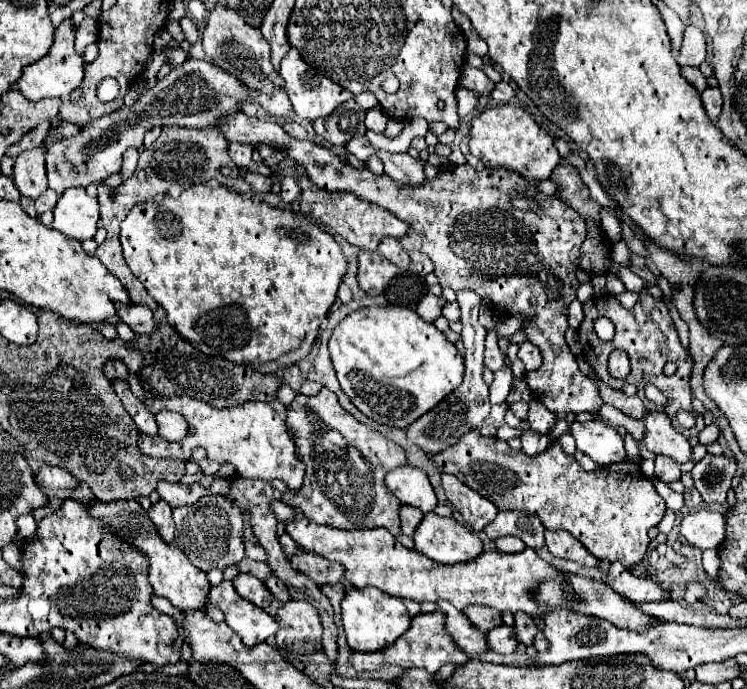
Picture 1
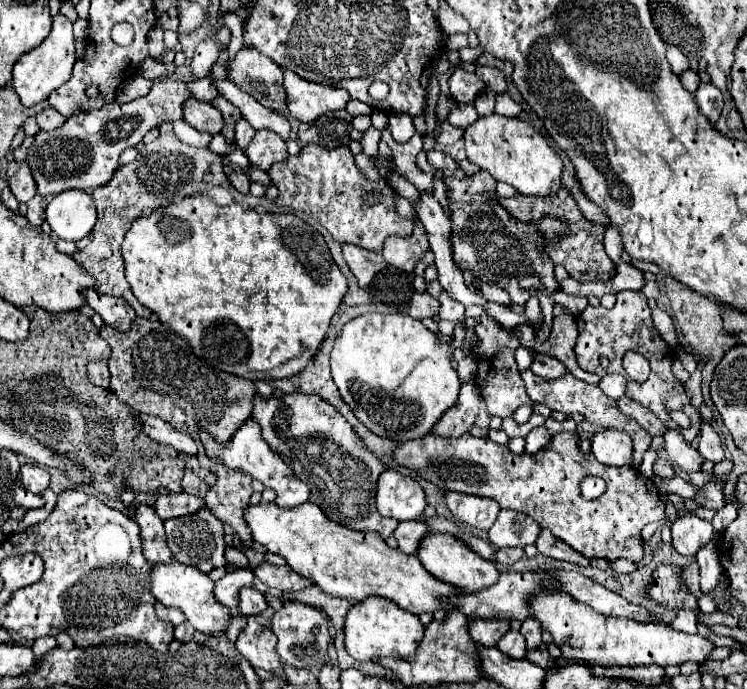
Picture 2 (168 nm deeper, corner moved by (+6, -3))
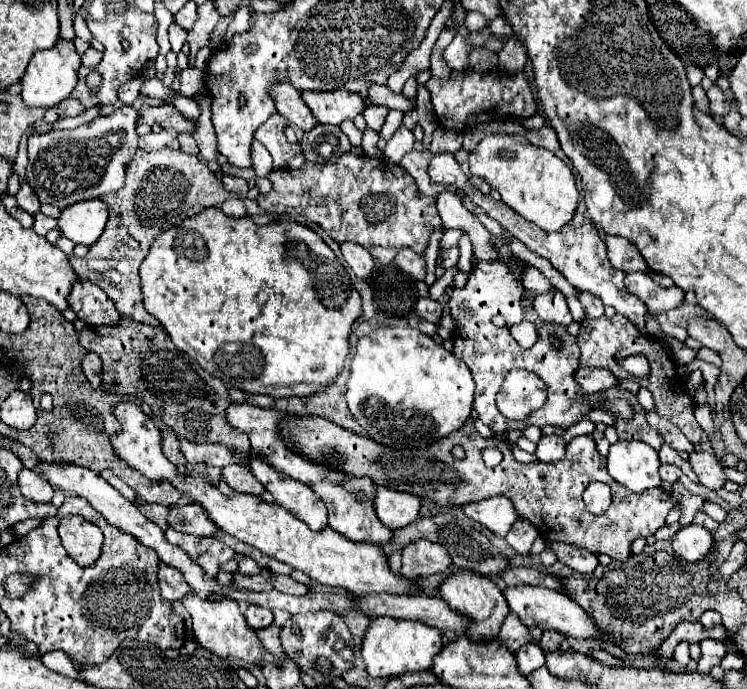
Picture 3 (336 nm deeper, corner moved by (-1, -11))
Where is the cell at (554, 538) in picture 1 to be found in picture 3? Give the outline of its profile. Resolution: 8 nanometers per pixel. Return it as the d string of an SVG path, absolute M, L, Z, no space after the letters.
M548 543L548 547L558 555L558 561L568 565L570 569L578 573L592 573L598 565L598 559L588 549L582 549L578 545L566 545L566 543Z

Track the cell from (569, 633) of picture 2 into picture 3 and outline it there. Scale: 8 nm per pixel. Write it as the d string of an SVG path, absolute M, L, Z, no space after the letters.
M516 585L504 589L502 593L508 601L510 611L516 613L526 627L538 625L542 631L554 629L576 639L592 639L598 635L598 627L594 627L590 615L586 615L578 605L574 605L572 599L568 599L564 593L558 593L548 587L536 587L536 585Z

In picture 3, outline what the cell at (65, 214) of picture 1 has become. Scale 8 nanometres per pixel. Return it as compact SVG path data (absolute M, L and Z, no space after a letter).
M102 199L80 201L66 207L58 219L60 231L78 245L94 245L108 221L108 207Z

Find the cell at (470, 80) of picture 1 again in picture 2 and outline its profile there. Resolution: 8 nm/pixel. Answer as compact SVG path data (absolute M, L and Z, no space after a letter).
M453 71L449 79L451 87L451 97L461 103L473 103L477 93L483 89L483 81L475 73L467 71Z

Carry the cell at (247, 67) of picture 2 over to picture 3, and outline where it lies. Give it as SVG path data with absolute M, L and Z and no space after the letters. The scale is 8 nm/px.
M276 83L270 89L270 95L276 101L276 111L284 115L290 125L296 125L304 131L310 131L316 125L314 115L310 113L306 103L302 103L300 93L290 83Z

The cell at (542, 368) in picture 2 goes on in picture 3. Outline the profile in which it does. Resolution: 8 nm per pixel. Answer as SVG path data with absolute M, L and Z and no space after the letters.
M580 369L578 371L578 385L586 393L598 393L614 387L618 379L608 369Z

